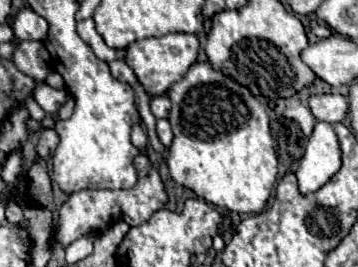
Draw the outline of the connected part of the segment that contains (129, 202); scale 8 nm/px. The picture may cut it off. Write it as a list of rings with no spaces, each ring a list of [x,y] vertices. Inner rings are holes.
[[[139,154],[135,158],[135,168],[139,172],[139,180],[131,190],[81,190],[69,196],[69,200],[63,204],[61,212],[59,212],[59,228],[55,228],[55,236],[53,242],[61,242],[63,246],[69,246],[71,242],[75,242],[77,238],[81,238],[87,232],[101,232],[105,228],[109,228],[115,220],[117,214],[123,214],[123,220],[129,226],[141,226],[143,222],[149,220],[149,216],[153,212],[157,212],[159,208],[163,208],[167,194],[163,188],[163,182],[157,174],[155,168],[151,168],[149,160],[145,154]]]

